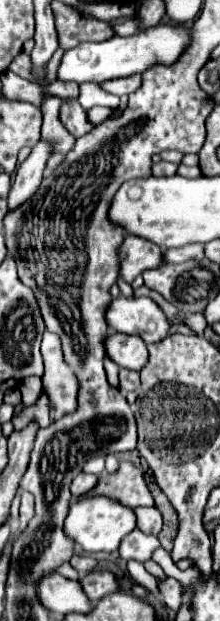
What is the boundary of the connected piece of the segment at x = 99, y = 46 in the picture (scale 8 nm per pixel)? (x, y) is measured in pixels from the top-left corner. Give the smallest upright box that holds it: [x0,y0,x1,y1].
[57,23,189,85]

